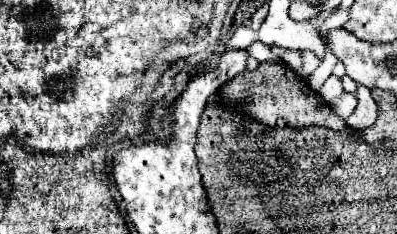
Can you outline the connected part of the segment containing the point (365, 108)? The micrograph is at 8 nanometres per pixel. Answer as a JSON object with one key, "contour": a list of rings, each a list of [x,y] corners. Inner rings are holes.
{"contour":[[[357,84],[358,104],[354,114],[351,114],[345,121],[346,124],[355,130],[364,130],[376,121],[378,108],[370,89],[361,84]]]}

